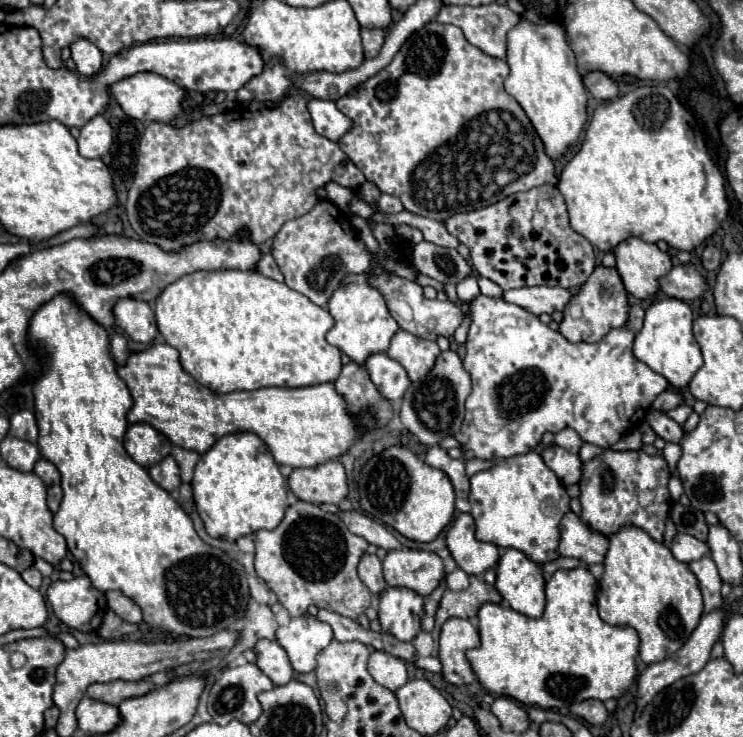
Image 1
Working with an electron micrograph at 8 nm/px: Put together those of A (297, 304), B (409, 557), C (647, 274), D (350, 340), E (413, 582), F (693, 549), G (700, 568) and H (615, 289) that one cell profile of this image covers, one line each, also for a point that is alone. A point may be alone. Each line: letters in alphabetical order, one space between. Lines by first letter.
A
B E
C
D
F
G
H

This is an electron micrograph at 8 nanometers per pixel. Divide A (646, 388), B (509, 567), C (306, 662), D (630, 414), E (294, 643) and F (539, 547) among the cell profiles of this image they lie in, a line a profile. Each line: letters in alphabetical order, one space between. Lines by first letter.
A D
B
C E
F

